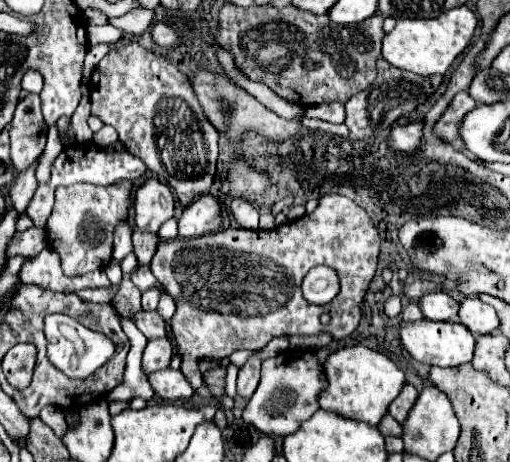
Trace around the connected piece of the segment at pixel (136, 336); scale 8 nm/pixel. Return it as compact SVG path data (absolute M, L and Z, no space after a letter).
M131 319L123 321L123 329L131 341L131 349L127 355L127 369L125 369L123 383L117 385L115 391L111 391L107 395L107 399L109 401L129 401L131 397L137 395L137 397L143 397L145 401L151 401L155 391L151 389L147 375L143 375L143 369L141 369L141 359L143 359L143 351L147 347L147 339Z

